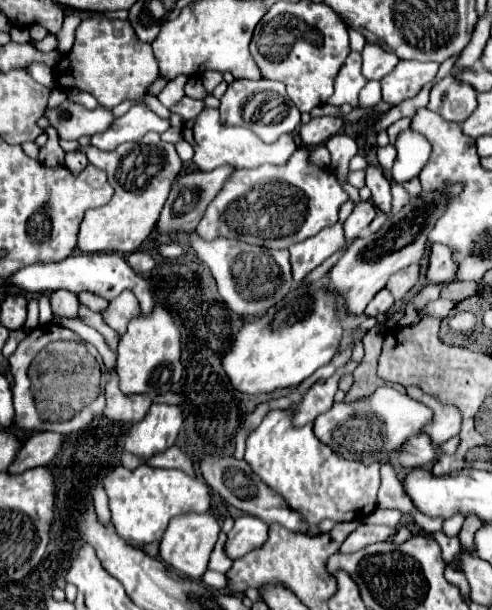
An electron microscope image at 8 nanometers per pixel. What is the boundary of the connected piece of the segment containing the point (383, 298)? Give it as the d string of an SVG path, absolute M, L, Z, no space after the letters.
M384 288L382 292L378 292L378 294L372 298L372 302L366 306L364 314L366 314L366 316L384 316L384 314L388 314L388 312L392 310L392 306L394 306L394 298L392 298L392 294Z

